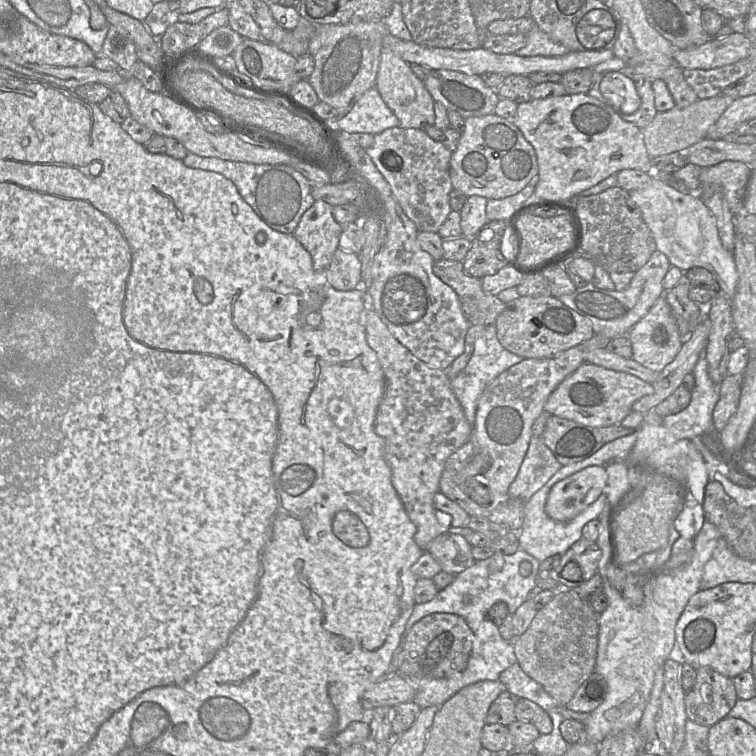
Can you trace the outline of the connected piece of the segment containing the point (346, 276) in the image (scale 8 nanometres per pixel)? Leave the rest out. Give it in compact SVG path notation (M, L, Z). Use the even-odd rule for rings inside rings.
M338 248L328 267L328 279L337 290L349 291L359 288L362 284L359 256Z

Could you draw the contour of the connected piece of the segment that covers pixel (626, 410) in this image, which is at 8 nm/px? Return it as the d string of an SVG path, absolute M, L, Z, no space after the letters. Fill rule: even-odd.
M585 362L556 387L546 401L544 409L552 415L586 426L620 425L622 420L632 412L633 404L653 392L652 384L636 376Z

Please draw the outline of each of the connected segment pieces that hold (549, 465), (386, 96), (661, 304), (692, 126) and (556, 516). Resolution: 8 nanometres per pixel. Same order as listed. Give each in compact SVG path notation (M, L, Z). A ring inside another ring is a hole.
M532 436L519 472L509 487L509 496L526 503L562 467L542 438Z
M382 50L376 79L376 88L394 115L399 119L402 128L425 130L435 123L434 99L420 80L411 70L410 64L390 50Z
M665 296L660 297L650 311L628 332L632 358L644 367L661 372L680 352L683 342L677 318Z
M720 94L707 99L698 99L684 108L674 107L665 112L658 112L652 122L641 129L650 157L655 159L665 154L681 151L707 138L708 130L720 118L731 100L733 99Z
M592 465L555 484L548 494L545 512L556 521L575 518L605 493L608 474L605 466Z

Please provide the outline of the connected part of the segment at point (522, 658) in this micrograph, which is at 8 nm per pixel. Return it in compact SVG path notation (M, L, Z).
M559 588L554 597L539 610L529 628L513 642L517 663L523 672L540 684L556 701L557 706L566 706L581 684L595 671L598 650L599 616L589 603L580 599L575 589Z

